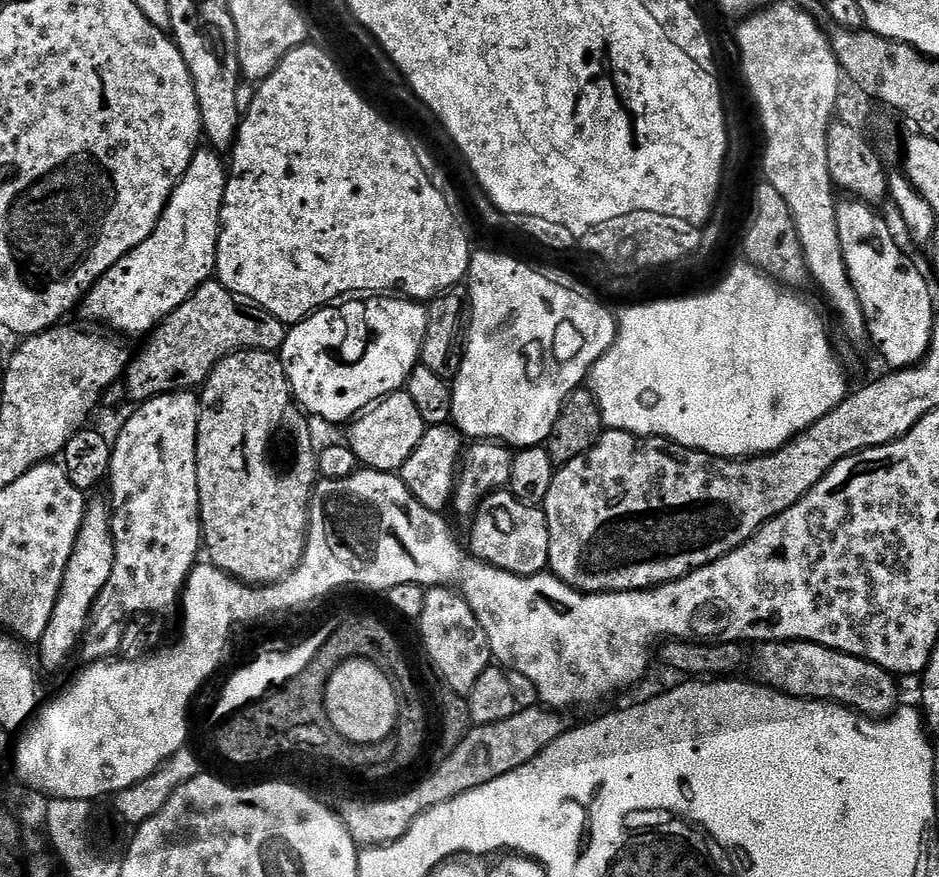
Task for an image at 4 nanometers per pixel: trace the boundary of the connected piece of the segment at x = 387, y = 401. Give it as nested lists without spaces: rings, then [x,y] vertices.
[[[408,391],[391,392],[347,425],[346,443],[364,468],[396,474],[406,462],[406,458],[414,454],[414,446],[422,442],[425,427],[422,414],[418,414],[418,406],[414,406]]]

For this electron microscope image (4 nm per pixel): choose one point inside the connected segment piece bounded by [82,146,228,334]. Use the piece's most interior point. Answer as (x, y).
(145, 286)

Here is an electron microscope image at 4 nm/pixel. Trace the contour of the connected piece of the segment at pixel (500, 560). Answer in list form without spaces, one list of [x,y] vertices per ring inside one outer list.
[[[508,490],[484,497],[472,524],[472,548],[479,559],[519,576],[539,576],[548,568],[550,534],[543,507],[523,504]]]

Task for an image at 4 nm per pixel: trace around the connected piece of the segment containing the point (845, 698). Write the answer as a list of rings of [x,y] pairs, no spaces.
[[[805,640],[756,644],[754,650],[755,679],[788,696],[797,696],[800,700],[827,700],[830,704],[843,704],[861,716],[873,718],[887,718],[898,707],[893,673],[885,672],[869,660]]]

